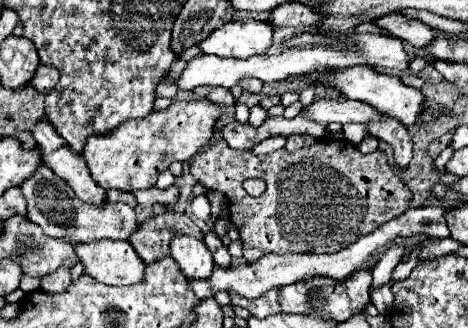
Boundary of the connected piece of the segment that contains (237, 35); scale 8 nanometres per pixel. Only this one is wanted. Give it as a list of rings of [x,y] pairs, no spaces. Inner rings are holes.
[[[236,20],[216,28],[198,46],[206,54],[220,58],[246,60],[256,54],[264,54],[272,46],[272,28],[266,22],[256,20]]]

